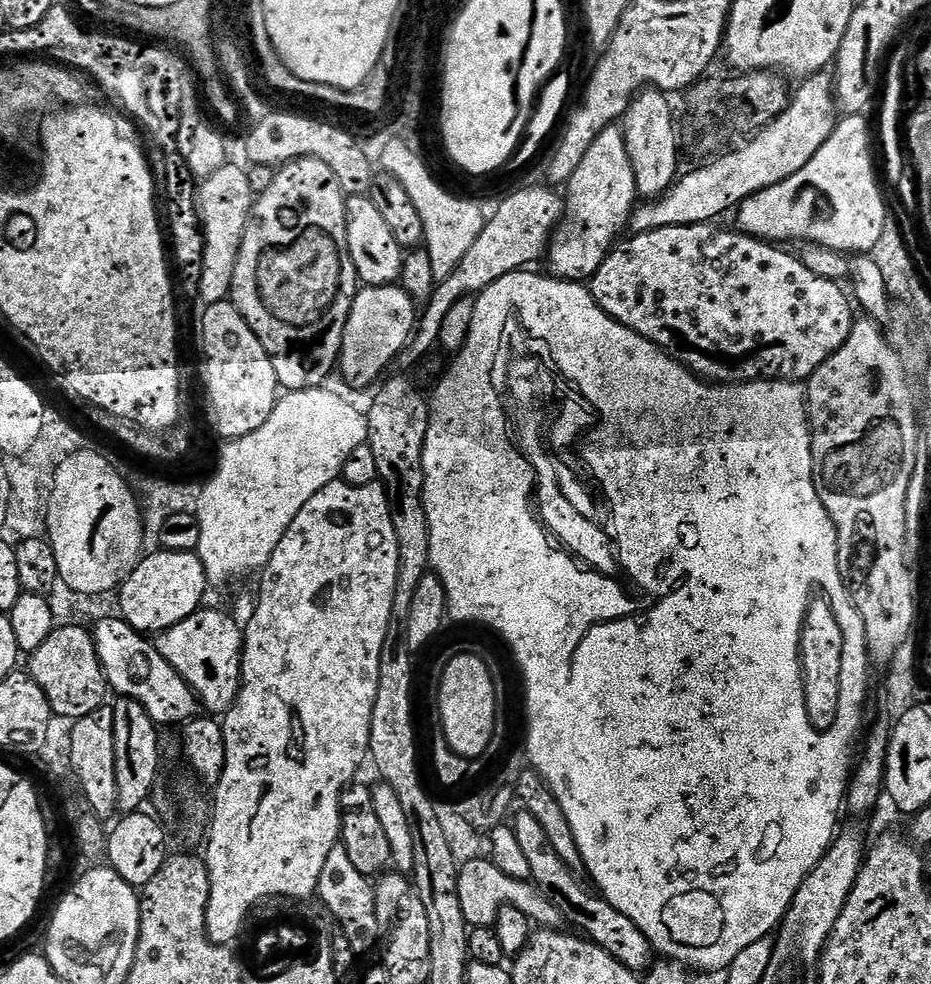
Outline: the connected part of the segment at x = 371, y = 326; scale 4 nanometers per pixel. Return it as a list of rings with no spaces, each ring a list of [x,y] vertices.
[[[396,284],[373,288],[364,286],[357,291],[350,318],[346,322],[338,361],[339,375],[344,375],[344,380],[350,387],[371,389],[385,375],[383,372],[388,366],[390,368],[399,353],[413,339],[418,324],[416,309],[412,297]]]

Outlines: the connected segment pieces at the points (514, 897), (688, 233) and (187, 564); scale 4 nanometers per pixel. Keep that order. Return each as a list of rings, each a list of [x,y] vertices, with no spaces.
[[[478,857],[471,861],[463,863],[460,867],[459,874],[459,901],[462,905],[462,912],[465,923],[472,926],[493,927],[497,920],[497,915],[503,907],[508,905],[511,908],[522,910],[533,923],[549,931],[561,931],[567,927],[567,920],[564,912],[558,910],[557,906],[548,896],[540,891],[539,887],[530,880],[514,879],[508,874],[502,872],[491,859],[487,857]]]
[[[715,223],[687,224],[686,226],[666,226],[653,232],[638,232],[625,242],[617,243],[608,256],[602,262],[597,272],[590,279],[590,291],[593,298],[600,303],[606,314],[613,316],[615,320],[634,330],[645,340],[653,340],[661,348],[669,353],[678,354],[681,364],[690,366],[691,371],[708,382],[723,382],[726,384],[748,384],[751,380],[775,380],[777,382],[804,382],[808,377],[813,376],[837,350],[850,338],[854,315],[852,316],[853,301],[849,293],[844,293],[839,283],[834,280],[827,280],[814,270],[804,265],[799,255],[791,256],[783,252],[783,247],[767,240],[758,240],[754,236],[747,236],[739,230],[727,232],[724,228],[716,228]]]
[[[149,551],[118,589],[119,615],[141,634],[163,634],[187,616],[193,616],[205,603],[204,591],[210,588],[204,564],[195,551],[157,551]]]

